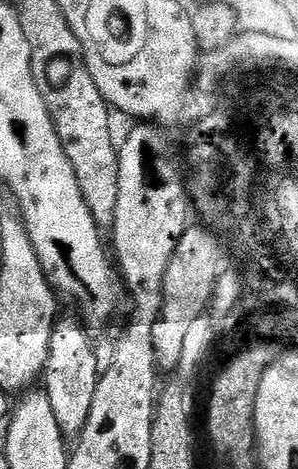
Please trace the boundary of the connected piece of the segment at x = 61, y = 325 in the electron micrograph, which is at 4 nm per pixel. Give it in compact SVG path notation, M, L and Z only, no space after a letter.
M63 317L56 322L45 372L45 392L64 437L78 437L85 429L85 423L89 421L89 411L93 409L93 393L97 393L101 374L101 363L99 367L95 347L87 336L88 328L78 318L75 319Z

